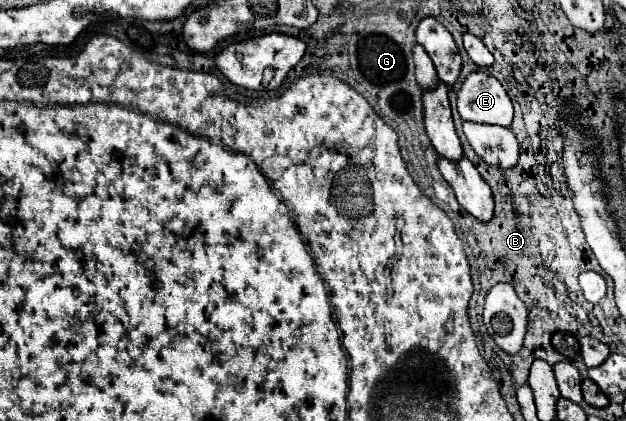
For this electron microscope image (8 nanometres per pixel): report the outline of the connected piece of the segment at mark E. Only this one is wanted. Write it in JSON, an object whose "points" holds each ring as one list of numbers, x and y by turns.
{"points":[[481,71,471,73,457,97,457,109,463,121,489,123,509,127,513,121,513,105,503,85]]}

